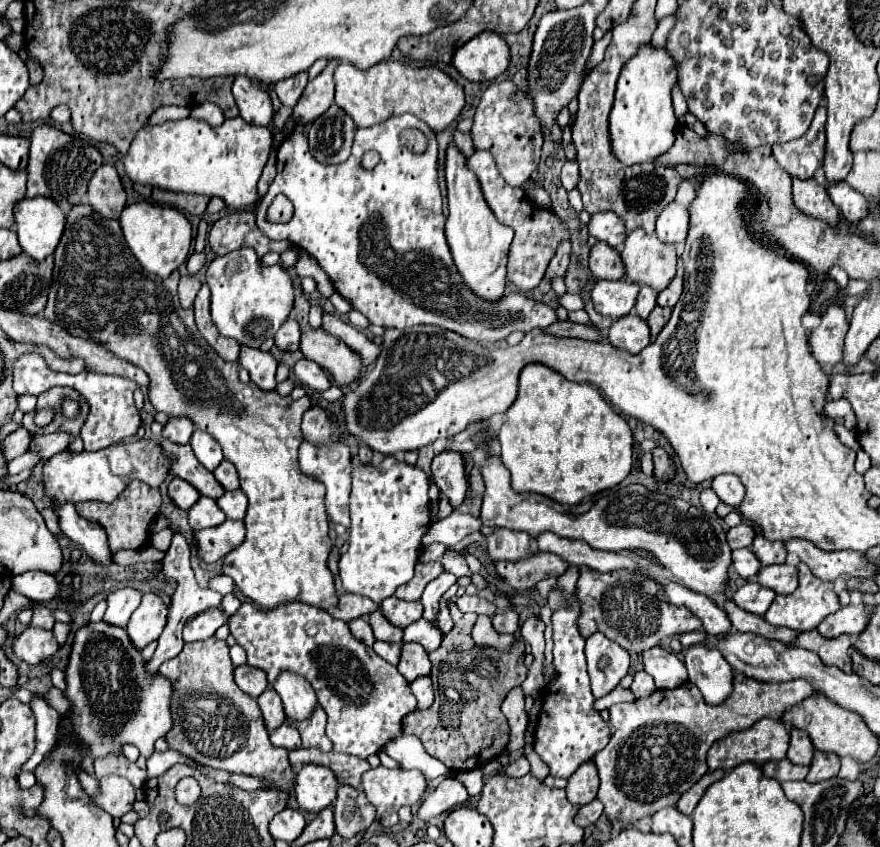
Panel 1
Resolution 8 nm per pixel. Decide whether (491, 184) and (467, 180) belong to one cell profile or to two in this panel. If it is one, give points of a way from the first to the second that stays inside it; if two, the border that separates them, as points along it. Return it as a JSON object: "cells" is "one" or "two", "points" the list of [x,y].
{"cells":"two","points":[[468,158],[468,166],[479,178],[483,195],[489,204],[490,210],[495,214],[497,221],[510,227],[514,234]]}

